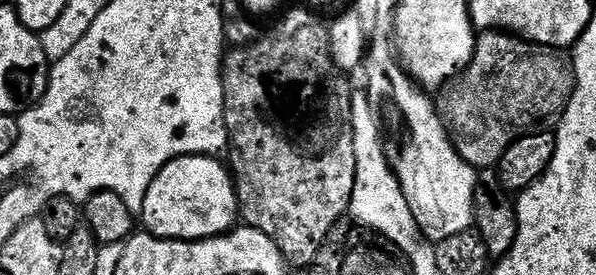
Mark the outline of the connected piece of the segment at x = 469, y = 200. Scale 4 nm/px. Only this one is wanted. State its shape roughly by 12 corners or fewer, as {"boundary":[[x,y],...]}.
{"boundary":[[394,99],[410,129],[388,153],[422,235],[473,226],[477,170],[435,102]]}

